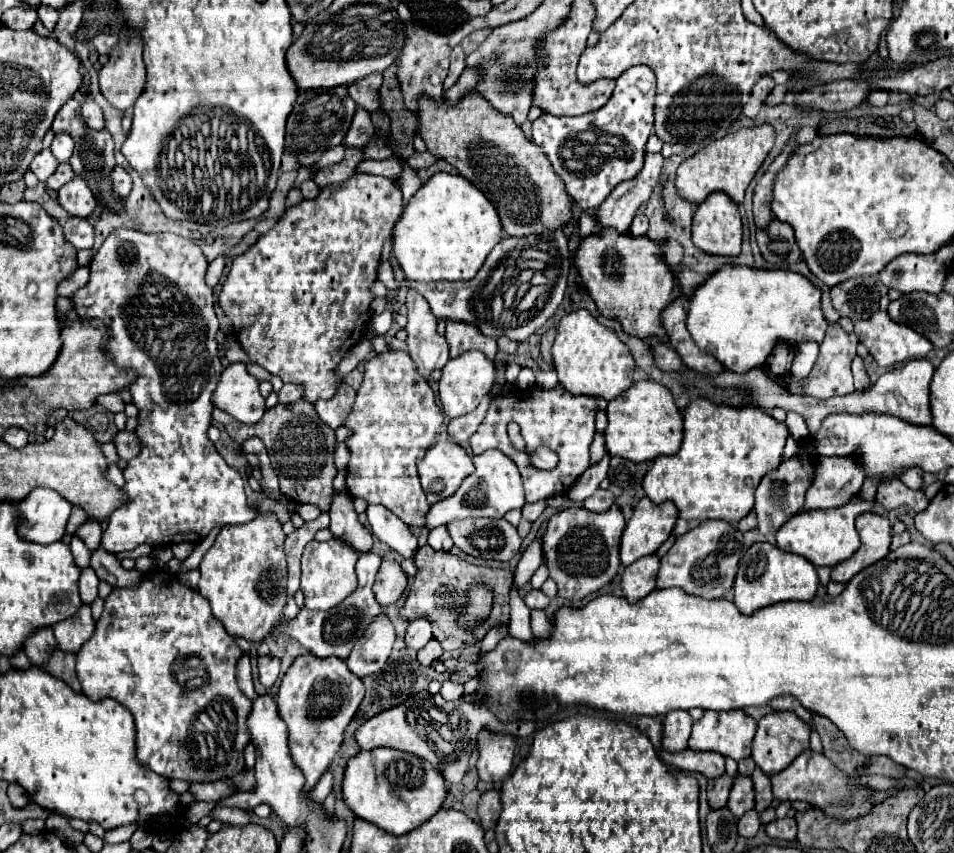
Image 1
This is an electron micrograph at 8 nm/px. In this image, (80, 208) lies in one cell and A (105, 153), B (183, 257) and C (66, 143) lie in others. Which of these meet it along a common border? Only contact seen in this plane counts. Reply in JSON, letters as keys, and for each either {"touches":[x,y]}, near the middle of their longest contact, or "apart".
{"A":{"touches":[89,188]},"B":"apart","C":"apart"}

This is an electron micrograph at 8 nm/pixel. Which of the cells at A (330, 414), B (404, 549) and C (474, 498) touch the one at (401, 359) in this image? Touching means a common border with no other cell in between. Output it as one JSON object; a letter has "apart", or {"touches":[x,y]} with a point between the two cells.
{"A":{"touches":[351,408]},"B":{"touches":[392,513]},"C":{"touches":[425,515]}}

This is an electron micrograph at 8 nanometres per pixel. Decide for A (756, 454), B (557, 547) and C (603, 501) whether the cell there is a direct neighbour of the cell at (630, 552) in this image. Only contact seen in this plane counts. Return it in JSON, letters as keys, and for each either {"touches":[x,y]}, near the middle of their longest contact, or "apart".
{"A":{"touches":[662,502]},"B":{"touches":[620,544]},"C":"apart"}

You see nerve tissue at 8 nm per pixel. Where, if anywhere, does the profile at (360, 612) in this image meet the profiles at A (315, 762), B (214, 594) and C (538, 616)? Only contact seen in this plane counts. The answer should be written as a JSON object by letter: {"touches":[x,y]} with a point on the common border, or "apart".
{"A":{"touches":[326,657]},"B":{"touches":[274,626]},"C":"apart"}

